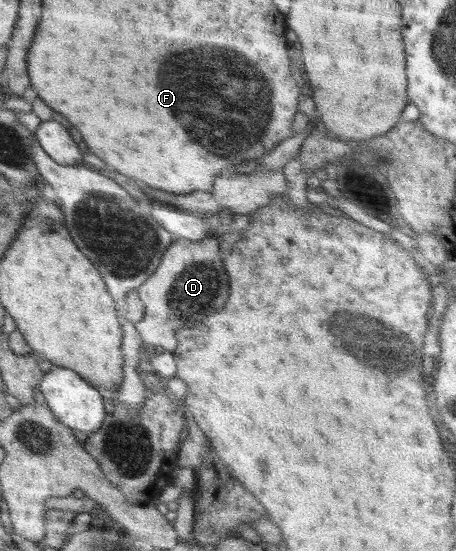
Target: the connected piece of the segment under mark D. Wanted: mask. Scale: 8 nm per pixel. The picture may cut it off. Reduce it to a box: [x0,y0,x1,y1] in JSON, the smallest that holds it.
[135,237,228,351]

